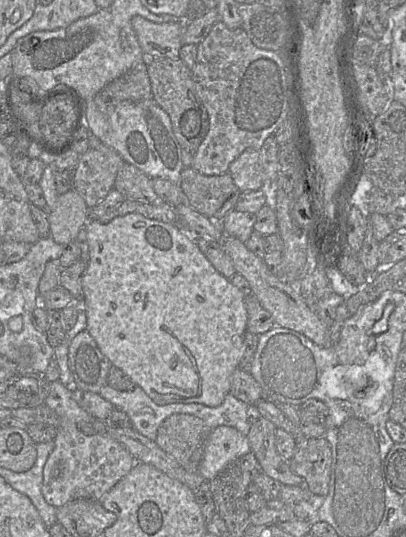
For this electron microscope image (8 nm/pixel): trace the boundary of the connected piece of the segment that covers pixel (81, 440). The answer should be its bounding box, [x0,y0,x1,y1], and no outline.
[42,380,136,507]

